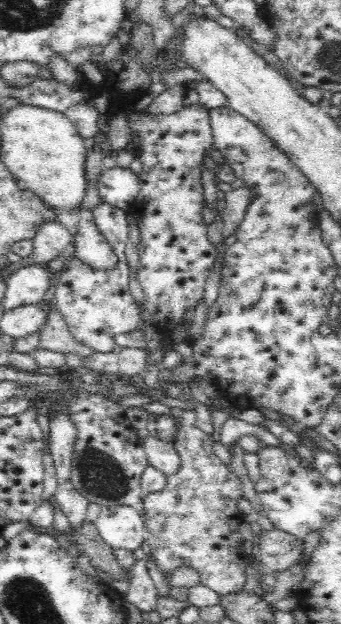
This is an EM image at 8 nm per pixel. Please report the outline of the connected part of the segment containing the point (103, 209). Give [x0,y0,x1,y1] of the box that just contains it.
[92,203,127,261]

